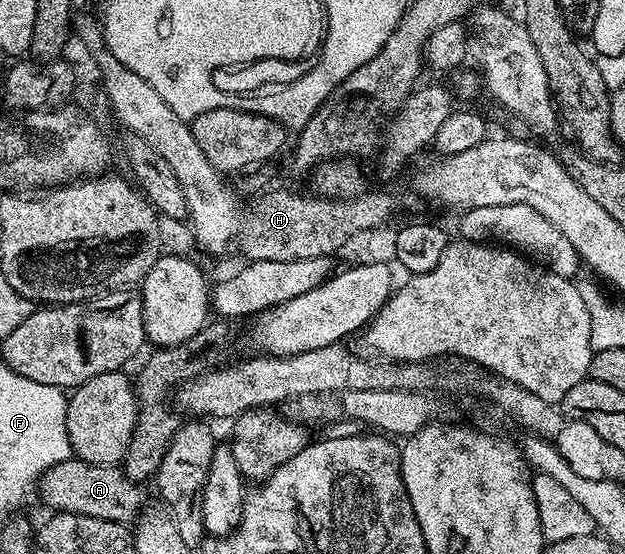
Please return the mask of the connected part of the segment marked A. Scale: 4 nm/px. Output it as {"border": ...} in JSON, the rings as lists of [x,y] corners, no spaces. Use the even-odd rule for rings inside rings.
{"border":[[[71,456],[68,461],[51,466],[45,474],[41,475],[41,482],[42,498],[54,512],[96,516],[100,520],[130,524],[137,519],[144,506],[143,487],[133,482],[125,469],[118,466],[88,464]]]}

